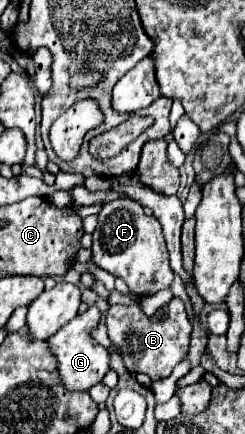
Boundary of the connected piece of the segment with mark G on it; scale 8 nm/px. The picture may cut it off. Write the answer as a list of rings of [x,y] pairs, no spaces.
[[[89,307],[83,315],[79,313],[71,323],[63,325],[55,335],[49,339],[51,353],[57,357],[57,369],[63,379],[63,385],[71,391],[83,391],[91,389],[95,383],[99,383],[105,373],[109,371],[109,351],[93,341],[91,331],[101,323],[101,311],[97,307]]]

